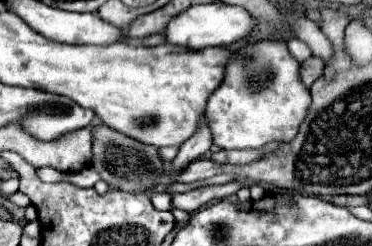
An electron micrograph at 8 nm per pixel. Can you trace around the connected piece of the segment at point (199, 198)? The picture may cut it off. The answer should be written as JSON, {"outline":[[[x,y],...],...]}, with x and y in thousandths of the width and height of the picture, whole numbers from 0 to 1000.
{"outline":[[[613,740],[597,756],[543,756],[532,772],[516,780],[495,780],[495,789],[462,789],[462,854],[500,854],[500,862],[522,862],[543,837],[554,837],[570,813],[597,813],[608,797],[634,789],[656,748],[645,740]]]}

